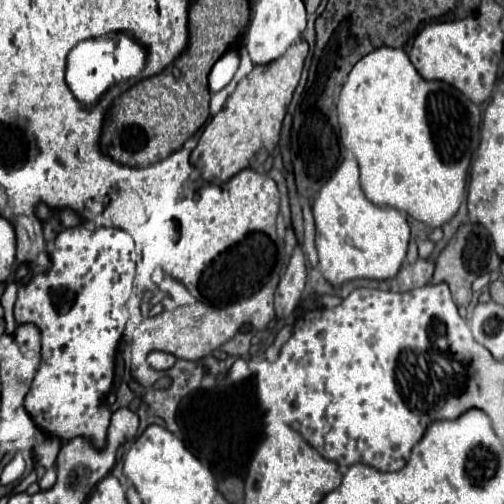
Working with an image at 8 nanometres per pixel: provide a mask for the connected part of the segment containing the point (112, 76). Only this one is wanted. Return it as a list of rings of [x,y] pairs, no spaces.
[[[127,34],[117,36],[105,36],[105,38],[93,38],[79,42],[67,58],[67,84],[73,92],[73,96],[83,106],[93,106],[99,102],[105,90],[109,90],[115,82],[129,80],[131,76],[137,76],[145,66],[145,48],[135,42]]]

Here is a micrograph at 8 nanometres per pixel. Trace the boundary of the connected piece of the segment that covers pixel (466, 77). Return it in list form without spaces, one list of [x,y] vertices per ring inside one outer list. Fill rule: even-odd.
[[[471,18],[425,26],[417,34],[413,48],[409,52],[411,62],[425,80],[443,80],[461,90],[475,104],[481,104],[491,98],[495,90],[501,56],[503,36],[497,36],[491,28],[483,28]]]

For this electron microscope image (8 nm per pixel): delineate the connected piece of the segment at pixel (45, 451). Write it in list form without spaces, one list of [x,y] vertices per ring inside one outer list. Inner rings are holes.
[[[51,438],[51,440],[45,440],[39,444],[37,448],[37,458],[39,458],[39,464],[45,466],[45,468],[51,468],[55,464],[55,458],[61,450],[61,440],[59,438]]]

